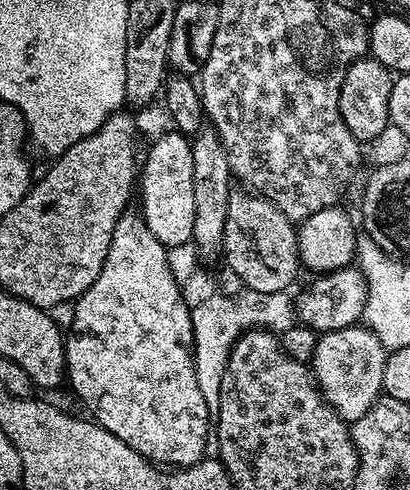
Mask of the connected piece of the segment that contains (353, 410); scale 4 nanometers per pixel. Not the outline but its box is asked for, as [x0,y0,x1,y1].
[310,325,386,425]

